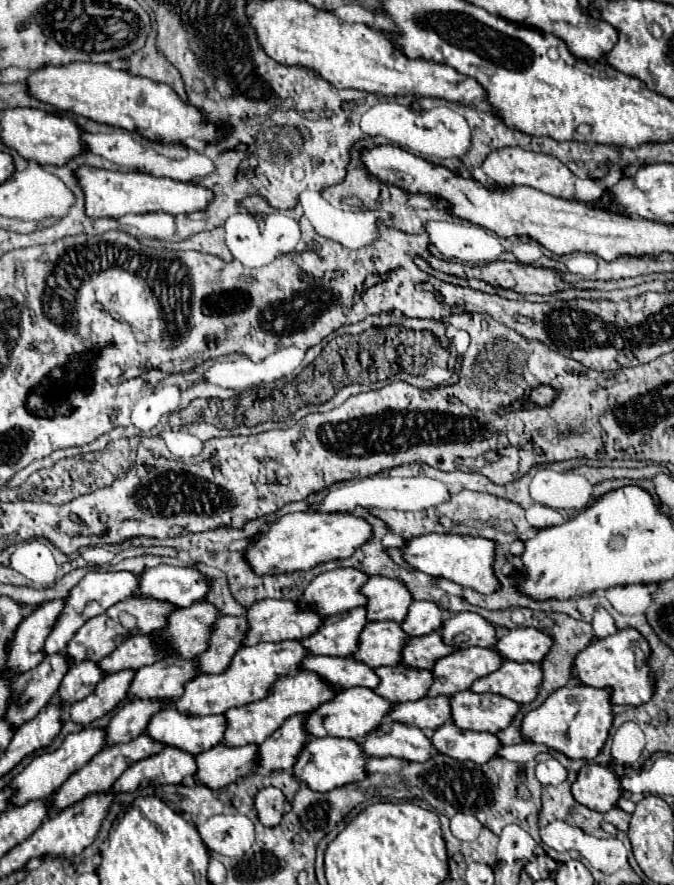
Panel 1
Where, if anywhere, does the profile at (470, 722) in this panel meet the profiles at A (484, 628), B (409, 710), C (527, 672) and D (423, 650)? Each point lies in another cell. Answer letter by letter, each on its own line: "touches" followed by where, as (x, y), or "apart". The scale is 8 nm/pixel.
A: apart
B: touches (449, 708)
C: touches (495, 693)
D: apart

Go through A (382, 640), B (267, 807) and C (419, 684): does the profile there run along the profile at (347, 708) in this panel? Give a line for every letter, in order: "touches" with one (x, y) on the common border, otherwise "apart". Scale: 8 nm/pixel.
A: apart
B: apart
C: touches (381, 697)

